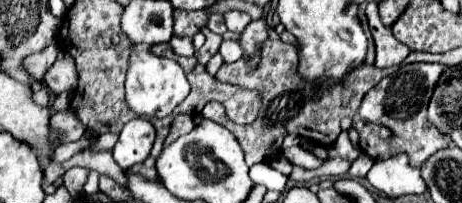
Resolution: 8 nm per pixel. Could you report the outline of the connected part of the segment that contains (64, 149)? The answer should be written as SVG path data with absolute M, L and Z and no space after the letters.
M83 135L79 141L75 141L75 143L61 143L61 145L57 145L55 147L55 151L53 151L53 163L63 163L63 161L67 161L67 159L71 159L75 153L79 153L81 149L87 149L91 143L95 143L95 139L89 139L87 135Z

